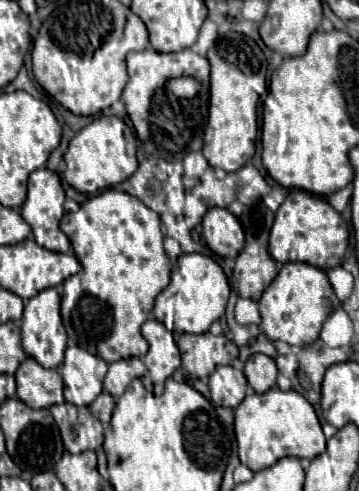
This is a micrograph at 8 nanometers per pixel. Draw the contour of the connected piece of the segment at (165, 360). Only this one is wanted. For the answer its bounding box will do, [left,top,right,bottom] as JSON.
[142,319,181,395]

